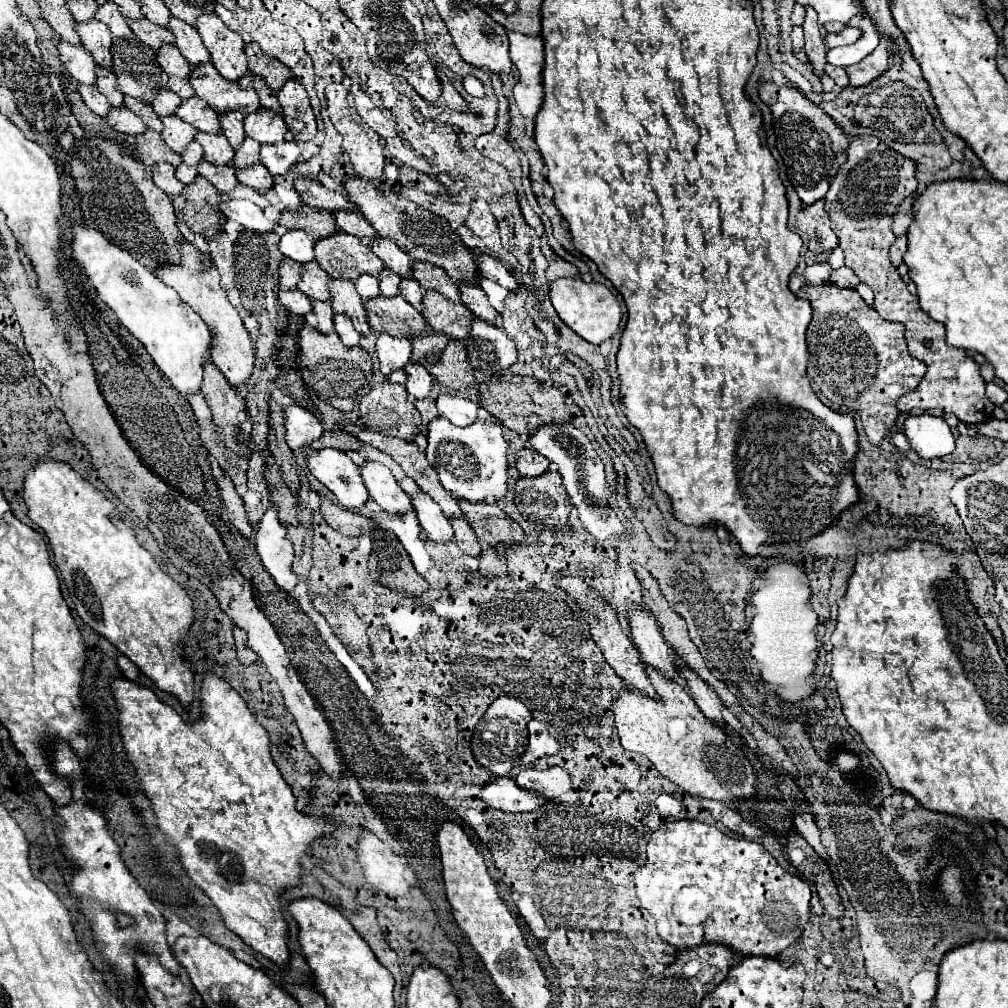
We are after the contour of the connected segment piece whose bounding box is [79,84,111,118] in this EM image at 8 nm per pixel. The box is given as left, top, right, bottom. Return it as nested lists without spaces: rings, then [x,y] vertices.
[[[79,84],[79,94],[83,98],[83,102],[101,118],[105,118],[105,114],[111,110],[107,98],[97,90],[97,86],[87,86],[87,84]]]

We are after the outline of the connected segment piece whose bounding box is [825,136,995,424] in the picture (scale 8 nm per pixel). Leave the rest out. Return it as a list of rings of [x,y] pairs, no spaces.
[[[875,136],[853,138],[845,156],[847,160],[837,170],[825,196],[825,212],[829,214],[831,230],[839,238],[839,246],[845,250],[845,266],[849,266],[855,276],[873,290],[875,310],[879,316],[889,322],[899,320],[905,326],[909,354],[927,366],[919,386],[903,394],[897,400],[897,408],[901,412],[909,412],[913,408],[941,410],[955,414],[963,424],[981,424],[991,420],[995,404],[985,396],[985,380],[979,374],[979,364],[965,350],[953,348],[945,342],[943,326],[923,314],[917,296],[909,294],[907,284],[889,262],[889,248],[895,242],[895,234],[891,232],[893,208],[903,198],[915,194],[917,166]]]

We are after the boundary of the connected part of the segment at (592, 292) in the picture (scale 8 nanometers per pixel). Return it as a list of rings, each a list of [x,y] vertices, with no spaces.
[[[557,278],[549,286],[549,298],[559,314],[559,318],[583,340],[591,344],[601,344],[609,340],[617,330],[621,322],[621,308],[615,300],[615,296],[609,292],[607,286],[599,282],[583,282],[579,278]]]

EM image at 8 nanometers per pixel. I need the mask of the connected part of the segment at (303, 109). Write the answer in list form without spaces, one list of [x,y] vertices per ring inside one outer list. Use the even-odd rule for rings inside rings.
[[[289,78],[277,96],[283,108],[285,124],[291,130],[291,134],[303,142],[311,140],[317,134],[317,124],[313,118],[309,96],[301,86],[301,82],[297,82],[295,78]]]

